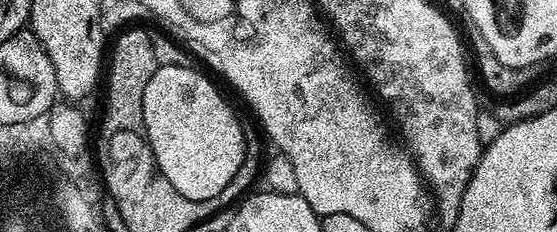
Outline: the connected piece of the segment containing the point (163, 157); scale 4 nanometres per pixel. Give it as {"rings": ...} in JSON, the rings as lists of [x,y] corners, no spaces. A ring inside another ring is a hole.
{"rings":[[[157,65],[146,92],[142,92],[146,136],[162,176],[186,200],[199,202],[216,198],[234,180],[238,168],[242,168],[246,137],[219,88],[204,74],[192,66]]]}

